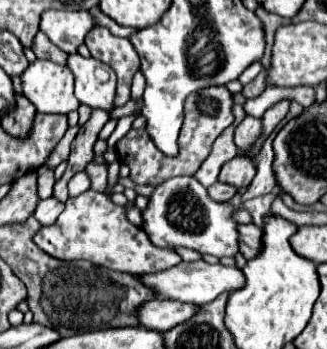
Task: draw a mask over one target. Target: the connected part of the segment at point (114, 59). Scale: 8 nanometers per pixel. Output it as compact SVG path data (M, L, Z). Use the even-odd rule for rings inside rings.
M94 27L88 37L86 45L94 59L110 65L118 77L118 91L116 91L116 107L130 101L130 85L138 67L138 55L128 39L114 37L106 27Z

